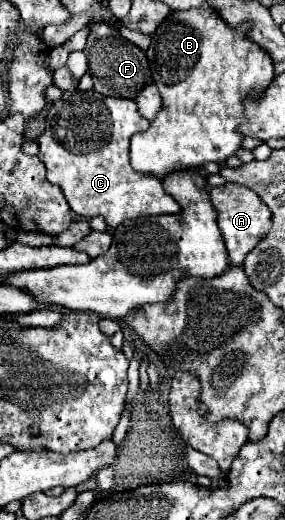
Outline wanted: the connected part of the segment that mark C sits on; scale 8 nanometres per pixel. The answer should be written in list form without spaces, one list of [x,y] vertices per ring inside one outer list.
[[[72,90],[64,92],[46,112],[46,126],[38,138],[40,160],[46,164],[48,182],[60,186],[68,206],[76,216],[94,218],[104,216],[106,224],[116,228],[126,218],[138,216],[156,216],[156,214],[176,214],[180,212],[178,202],[164,192],[160,178],[140,178],[128,162],[128,142],[136,132],[144,132],[150,122],[140,116],[134,100],[128,98],[106,98],[94,90]]]

